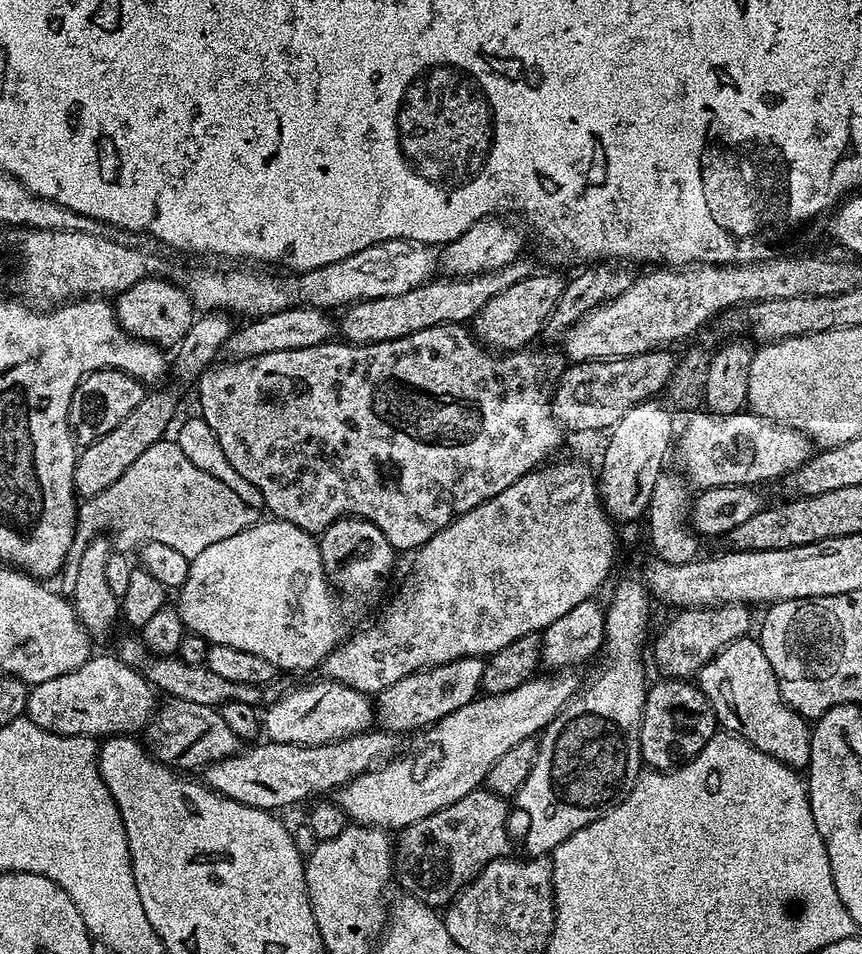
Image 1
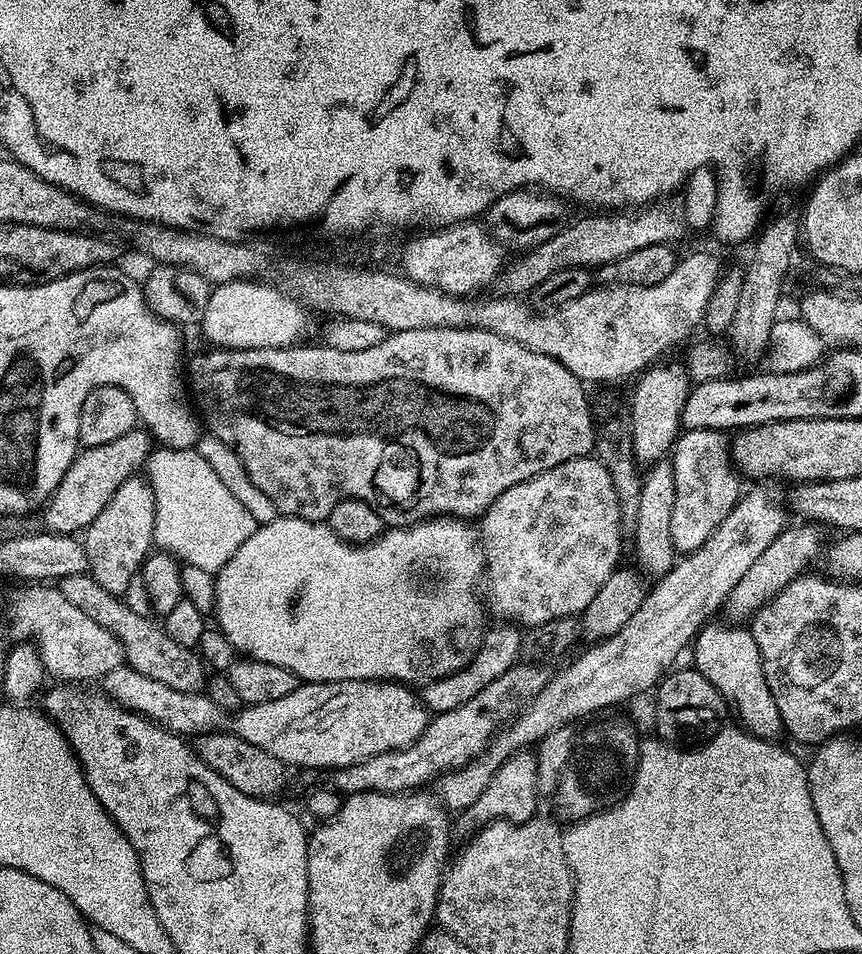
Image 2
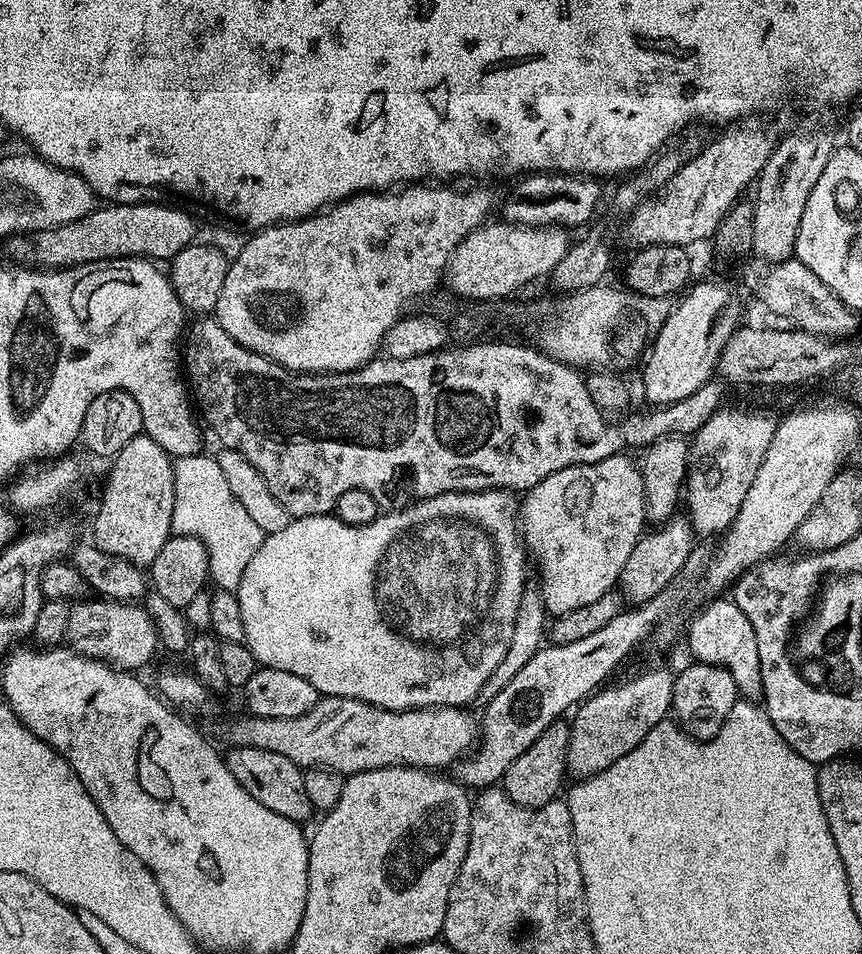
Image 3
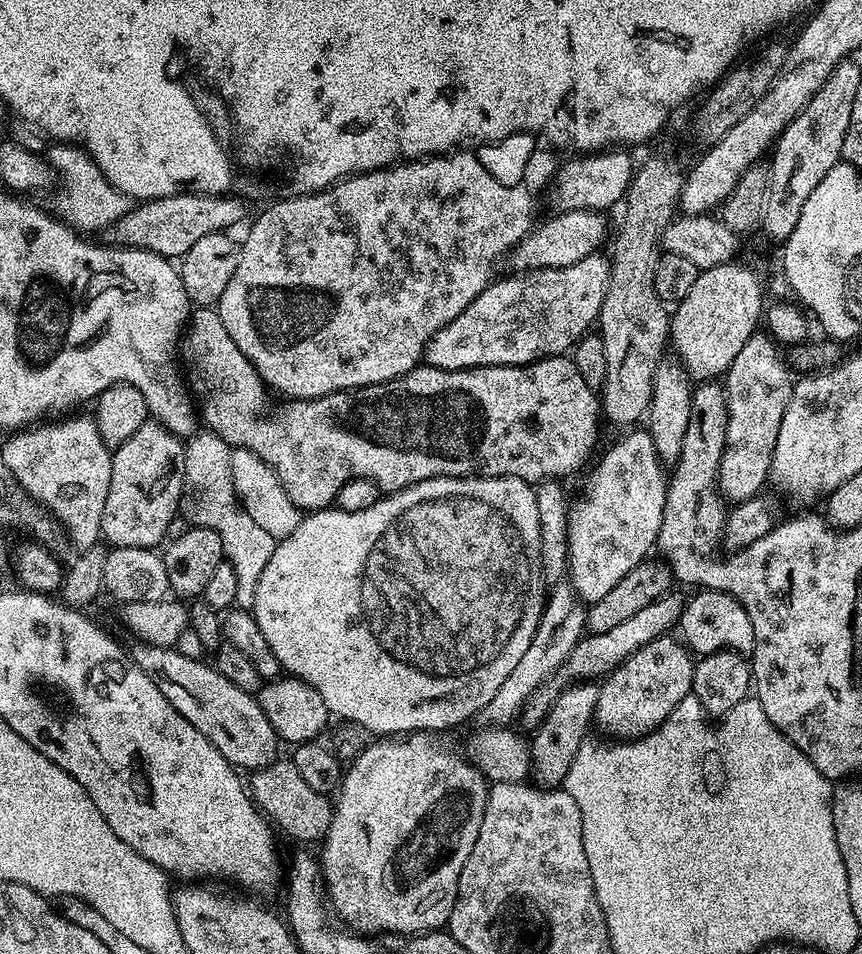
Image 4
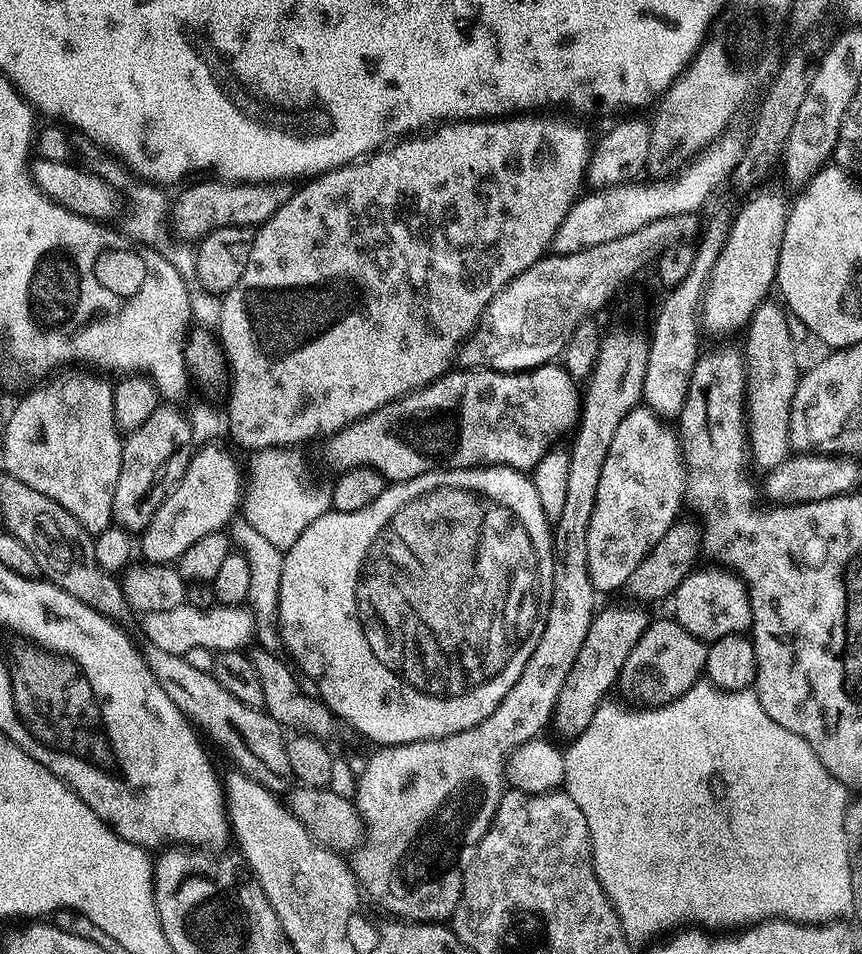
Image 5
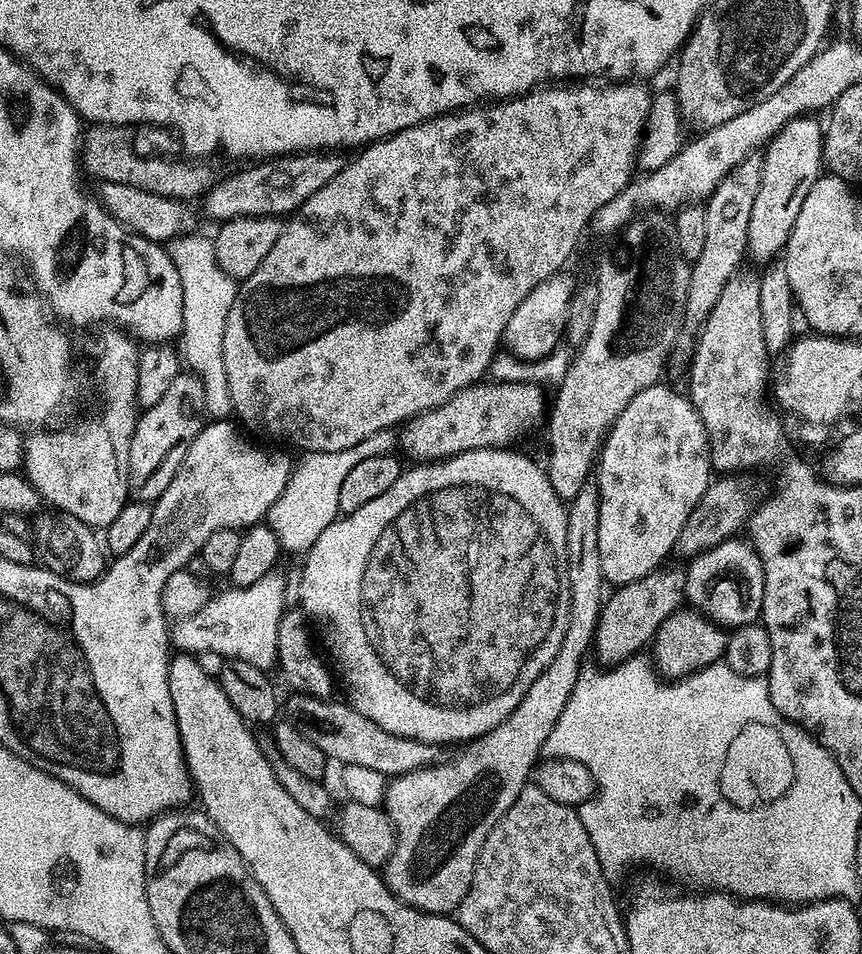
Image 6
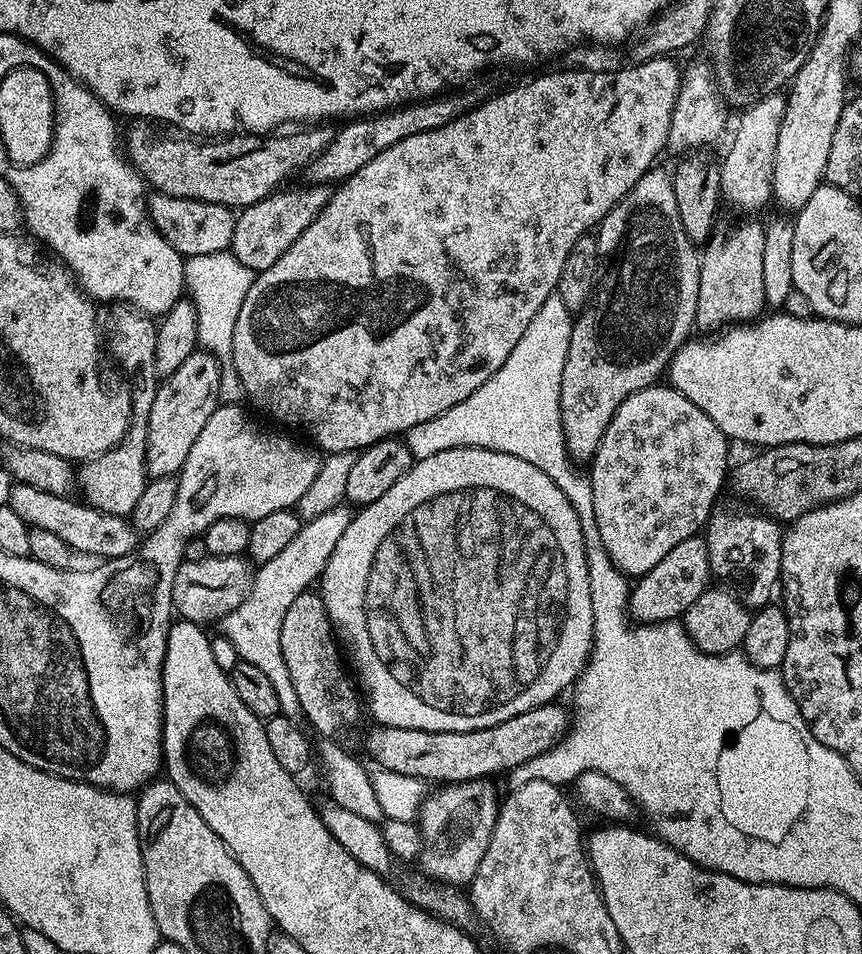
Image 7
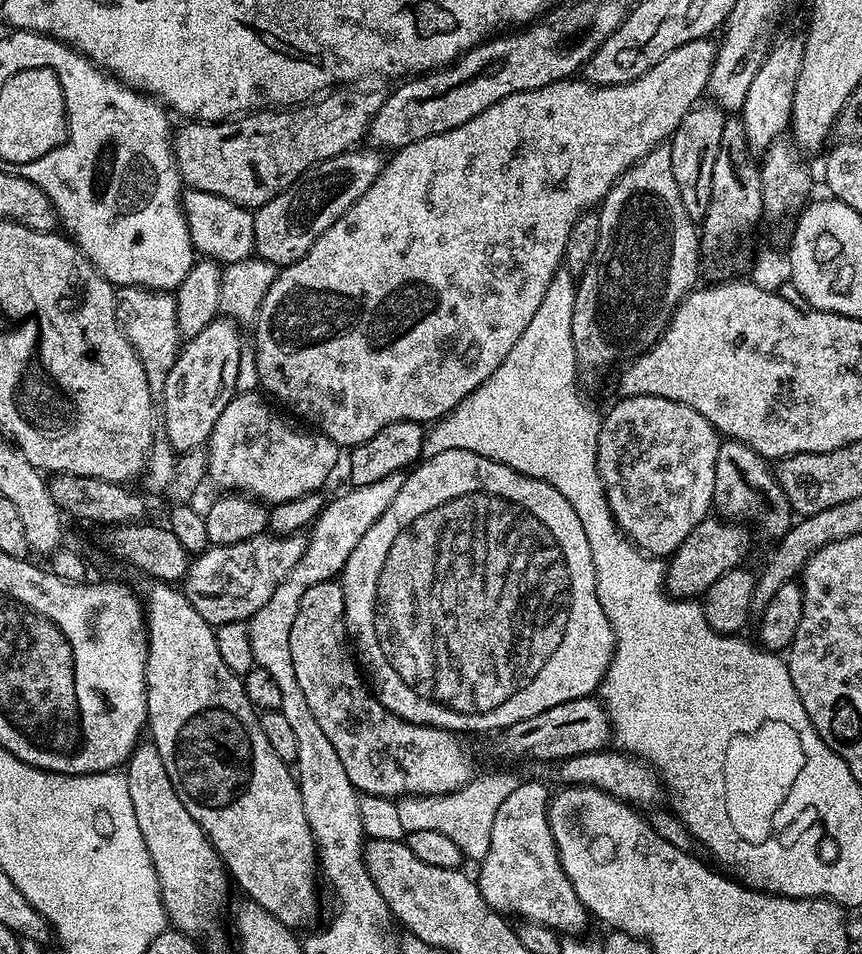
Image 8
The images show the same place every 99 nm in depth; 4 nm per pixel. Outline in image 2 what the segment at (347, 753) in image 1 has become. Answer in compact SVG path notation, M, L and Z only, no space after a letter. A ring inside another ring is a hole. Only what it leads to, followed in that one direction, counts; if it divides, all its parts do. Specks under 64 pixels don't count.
M516 664L508 669L460 707L437 713L431 719L423 736L409 747L378 754L366 762L352 764L349 768L335 769L331 773L331 787L341 794L353 792L402 794L419 789L416 787L432 778L434 780L445 772L456 771L481 757L501 726L518 716L521 708L528 707L549 682L549 672L538 666L523 664Z

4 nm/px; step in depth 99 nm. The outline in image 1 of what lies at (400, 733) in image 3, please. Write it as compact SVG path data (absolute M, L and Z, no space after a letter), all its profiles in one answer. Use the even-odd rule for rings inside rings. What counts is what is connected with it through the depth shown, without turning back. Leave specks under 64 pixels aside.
M96 654L70 674L31 685L26 716L42 730L59 736L107 738L136 734L152 719L152 713L158 707L155 695L157 693L143 671L123 664L119 655ZM319 679L318 684L296 688L281 695L262 712L262 732L274 744L301 744L317 748L336 740L349 740L369 731L374 724L374 704L365 693L333 680Z

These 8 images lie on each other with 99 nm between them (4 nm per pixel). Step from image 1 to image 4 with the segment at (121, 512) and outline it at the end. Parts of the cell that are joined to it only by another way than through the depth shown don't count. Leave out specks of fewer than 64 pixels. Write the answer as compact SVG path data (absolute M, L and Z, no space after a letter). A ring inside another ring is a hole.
M198 453L196 456L196 478L192 471L185 471L184 482L187 491L196 497L192 506L191 523L197 528L209 528L222 538L222 550L225 561L234 566L234 574L238 574L238 594L236 604L241 608L251 609L254 602L254 590L258 586L258 578L262 578L262 570L266 570L266 562L270 562L270 554L274 554L278 543L277 537L266 534L262 526L254 523L254 518L246 514L236 497L232 479L228 476L228 455Z

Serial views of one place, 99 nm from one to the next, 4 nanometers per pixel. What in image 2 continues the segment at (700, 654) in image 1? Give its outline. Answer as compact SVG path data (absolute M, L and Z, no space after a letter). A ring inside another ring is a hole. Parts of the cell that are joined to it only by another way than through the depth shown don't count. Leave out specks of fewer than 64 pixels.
M796 522L793 526L785 527L783 532L778 534L778 538L774 538L774 542L770 542L770 546L766 546L766 550L762 550L761 556L754 562L754 566L750 566L750 570L746 570L746 574L732 590L728 597L724 599L722 607L723 619L728 622L744 622L756 615L756 611L762 606L770 603L781 590L788 585L789 582L795 580L797 576L805 571L804 568L811 562L812 556L819 557L822 552L822 544L820 548L820 532L821 529L812 522Z

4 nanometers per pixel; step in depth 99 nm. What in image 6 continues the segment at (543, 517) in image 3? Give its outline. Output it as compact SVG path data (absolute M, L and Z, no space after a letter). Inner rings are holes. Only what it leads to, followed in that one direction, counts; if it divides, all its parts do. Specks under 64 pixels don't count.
M655 384L630 398L598 453L598 562L602 562L605 581L612 586L646 578L646 574L656 571L667 561L664 559L668 555L673 555L682 528L714 479L706 426L691 399L683 391L667 388L666 384Z

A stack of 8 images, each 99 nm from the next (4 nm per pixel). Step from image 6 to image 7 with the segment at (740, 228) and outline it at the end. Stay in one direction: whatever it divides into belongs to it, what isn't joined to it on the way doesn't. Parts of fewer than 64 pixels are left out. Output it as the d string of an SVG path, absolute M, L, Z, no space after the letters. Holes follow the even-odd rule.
M780 94L764 96L748 105L739 113L740 121L736 124L736 133L732 136L732 145L724 156L724 161L719 161L720 170L720 195L723 203L737 204L744 212L760 212L772 200L772 175L774 174L774 153L778 150L778 130L782 130L784 117L785 97Z

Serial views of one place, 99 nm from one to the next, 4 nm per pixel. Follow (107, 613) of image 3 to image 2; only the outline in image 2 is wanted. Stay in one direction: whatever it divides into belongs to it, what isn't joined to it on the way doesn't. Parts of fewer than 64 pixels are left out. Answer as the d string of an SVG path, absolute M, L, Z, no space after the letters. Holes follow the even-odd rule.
M36 582L24 586L12 600L8 616L12 619L12 632L17 641L32 641L44 663L44 671L49 677L57 676L60 682L80 682L76 680L99 681L110 670L125 663L124 651L98 622L94 622L82 610L77 610L66 598L62 598L59 587L45 586Z

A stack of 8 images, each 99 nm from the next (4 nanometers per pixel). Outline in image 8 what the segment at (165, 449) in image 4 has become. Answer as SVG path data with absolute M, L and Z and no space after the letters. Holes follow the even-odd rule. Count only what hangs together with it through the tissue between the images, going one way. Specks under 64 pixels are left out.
M217 318L209 322L202 334L191 337L179 349L174 366L163 373L164 380L164 436L167 447L177 454L203 449L212 437L214 422L218 422L218 414L226 410L237 391L236 379L240 376L240 336L236 333L233 321L228 318Z

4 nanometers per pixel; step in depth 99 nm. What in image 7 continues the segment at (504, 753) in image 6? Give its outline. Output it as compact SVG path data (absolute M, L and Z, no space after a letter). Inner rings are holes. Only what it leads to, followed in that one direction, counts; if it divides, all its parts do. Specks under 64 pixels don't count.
M491 779L471 780L461 784L446 784L435 789L433 794L425 795L418 813L418 827L422 833L422 855L418 865L425 872L429 881L440 886L471 885L474 874L482 862L482 854L486 854L486 846L490 846L490 834L494 830L496 815L500 812L501 797L496 797L496 788Z

